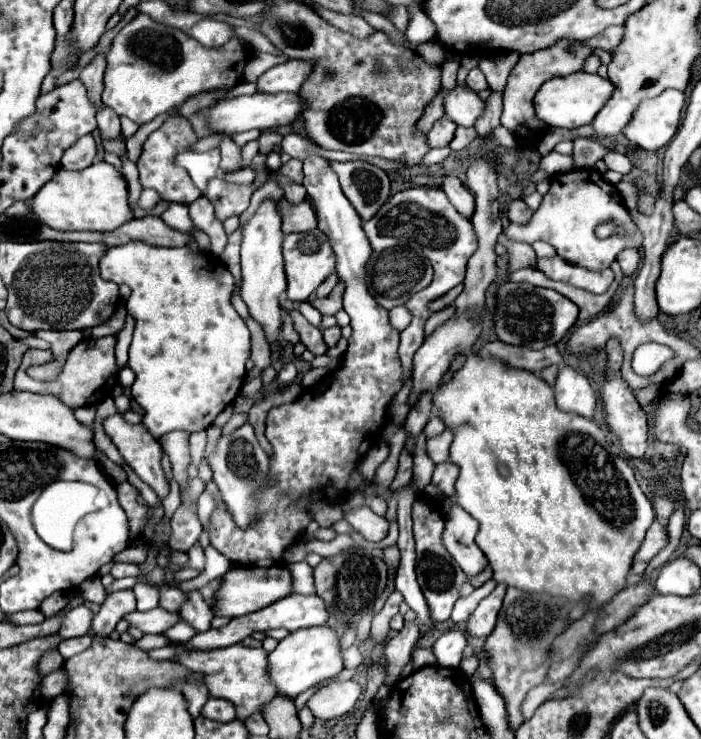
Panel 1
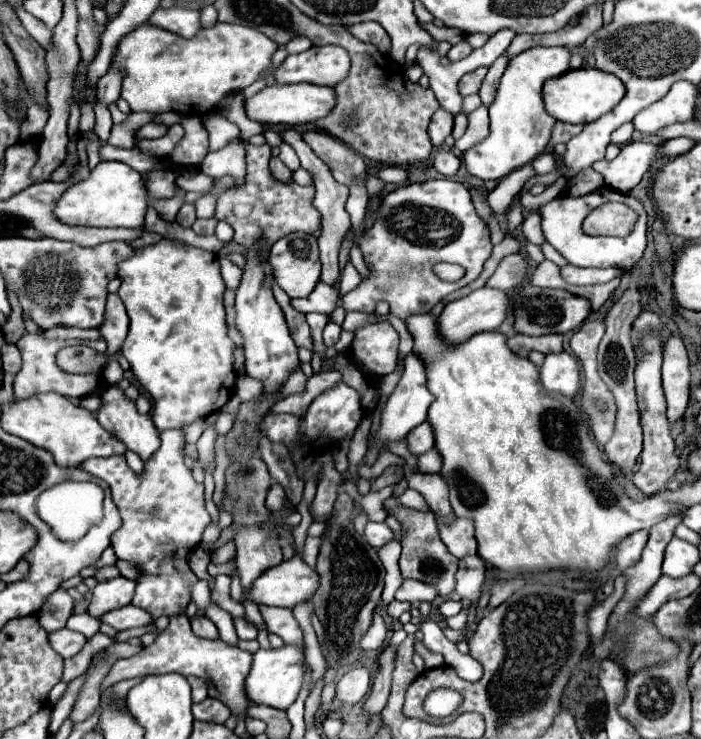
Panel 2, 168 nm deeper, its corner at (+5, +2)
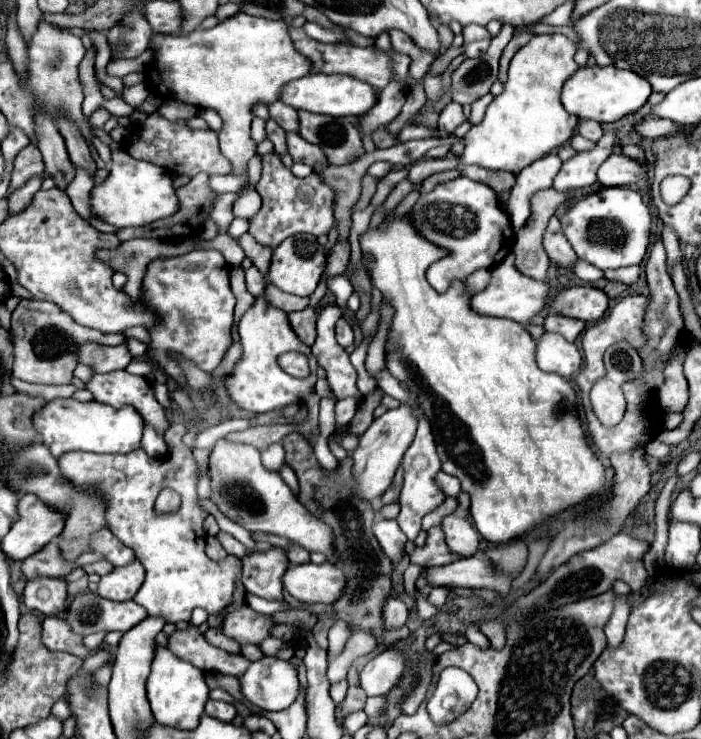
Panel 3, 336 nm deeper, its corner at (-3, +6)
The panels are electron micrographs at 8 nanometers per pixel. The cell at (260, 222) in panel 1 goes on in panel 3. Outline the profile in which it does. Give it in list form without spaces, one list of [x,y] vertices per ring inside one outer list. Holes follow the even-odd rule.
[[[264,294],[256,296],[254,304],[244,312],[244,316],[238,324],[238,332],[240,332],[240,342],[242,342],[242,358],[238,360],[234,372],[226,378],[226,390],[240,408],[260,414],[260,412],[268,412],[274,408],[282,408],[292,402],[300,402],[304,394],[314,390],[314,384],[316,384],[314,354],[310,352],[308,346],[304,346],[300,342],[300,338],[296,338],[296,334],[288,322],[288,314],[276,306],[270,306],[266,302]],[[288,350],[296,350],[296,352],[302,352],[308,356],[310,376],[294,378],[294,376],[282,372],[282,368],[278,366],[278,356]]]

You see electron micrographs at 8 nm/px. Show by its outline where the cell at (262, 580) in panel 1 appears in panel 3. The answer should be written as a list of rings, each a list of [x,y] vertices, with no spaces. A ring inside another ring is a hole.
[[[298,564],[290,566],[284,576],[282,584],[290,596],[306,604],[332,604],[344,590],[344,574],[336,564]]]

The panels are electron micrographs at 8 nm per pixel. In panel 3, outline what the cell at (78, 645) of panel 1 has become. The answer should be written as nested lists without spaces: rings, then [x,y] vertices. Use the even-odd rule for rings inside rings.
[[[44,618],[42,622],[42,642],[48,650],[68,652],[80,658],[86,658],[92,654],[82,642],[80,634],[74,634],[64,618]]]

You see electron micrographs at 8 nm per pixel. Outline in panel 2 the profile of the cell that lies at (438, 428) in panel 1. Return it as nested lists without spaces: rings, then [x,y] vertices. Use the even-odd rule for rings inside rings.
[[[428,422],[416,426],[408,436],[408,450],[414,454],[414,456],[420,456],[424,452],[428,452],[432,446],[434,446],[434,436],[432,436],[432,428]]]

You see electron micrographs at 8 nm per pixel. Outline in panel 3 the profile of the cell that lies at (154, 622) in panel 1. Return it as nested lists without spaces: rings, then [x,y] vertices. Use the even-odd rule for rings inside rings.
[[[84,592],[74,598],[72,606],[68,608],[66,620],[76,634],[86,636],[100,630],[126,632],[138,622],[142,622],[146,616],[148,612],[134,600],[118,604],[118,602],[100,598],[98,594]]]

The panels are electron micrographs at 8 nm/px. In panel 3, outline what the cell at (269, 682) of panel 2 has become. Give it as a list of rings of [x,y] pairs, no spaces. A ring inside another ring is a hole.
[[[264,656],[250,664],[246,674],[240,678],[242,694],[262,710],[278,712],[286,710],[298,698],[298,676],[296,668],[276,656]]]

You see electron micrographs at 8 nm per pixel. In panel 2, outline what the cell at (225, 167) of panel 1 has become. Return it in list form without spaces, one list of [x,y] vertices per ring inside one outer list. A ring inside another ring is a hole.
[[[246,144],[246,164],[248,164],[248,176],[246,184],[240,190],[226,190],[218,196],[216,204],[216,218],[228,222],[234,228],[234,240],[246,248],[256,248],[260,258],[266,258],[270,254],[270,248],[276,240],[280,240],[286,234],[292,232],[304,232],[312,234],[320,228],[320,212],[312,206],[314,198],[314,186],[300,186],[296,182],[280,182],[272,178],[272,172],[268,168],[268,156],[270,146],[252,146]]]

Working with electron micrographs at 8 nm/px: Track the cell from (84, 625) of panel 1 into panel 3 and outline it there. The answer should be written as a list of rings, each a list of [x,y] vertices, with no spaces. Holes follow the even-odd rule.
[[[34,578],[26,582],[24,604],[44,616],[58,616],[66,610],[66,582],[60,578]]]

